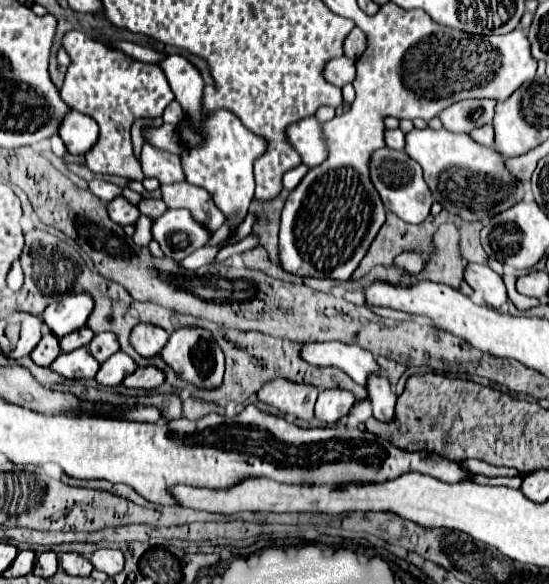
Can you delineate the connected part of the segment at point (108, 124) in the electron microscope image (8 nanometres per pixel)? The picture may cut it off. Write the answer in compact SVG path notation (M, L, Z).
M78 31L66 33L62 43L72 62L60 93L70 105L84 107L82 113L94 117L100 125L98 143L86 153L88 169L102 175L120 175L142 181L144 175L132 149L130 127L138 117L160 117L164 107L174 99L164 71L158 65L140 63L118 49L106 49L102 43L84 37Z

